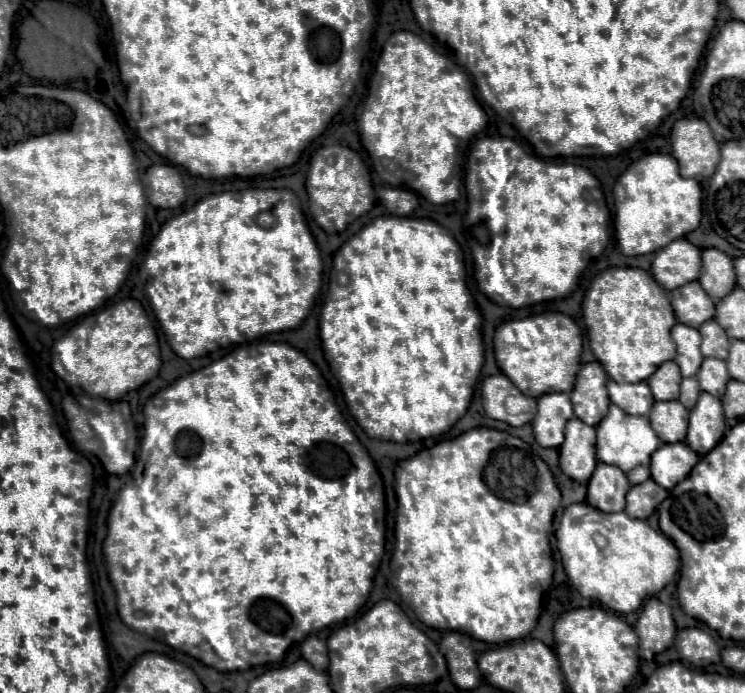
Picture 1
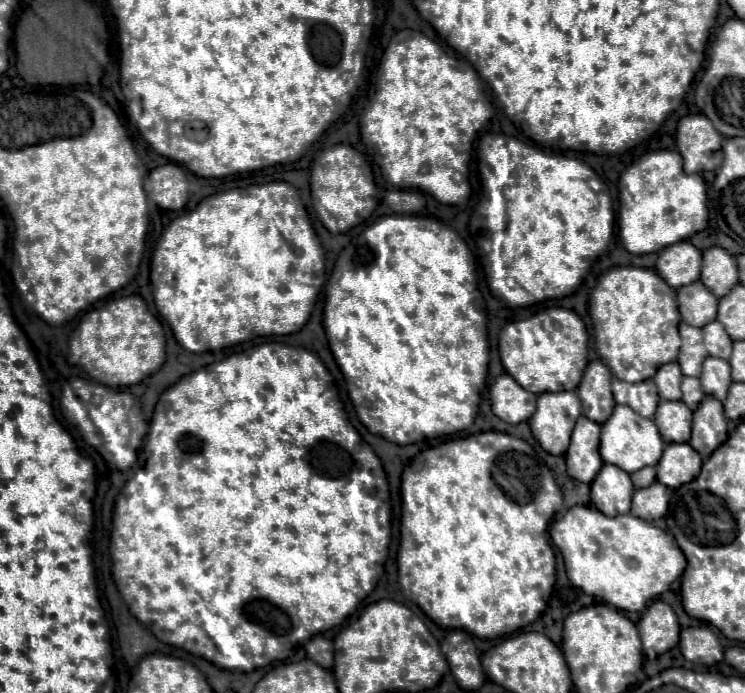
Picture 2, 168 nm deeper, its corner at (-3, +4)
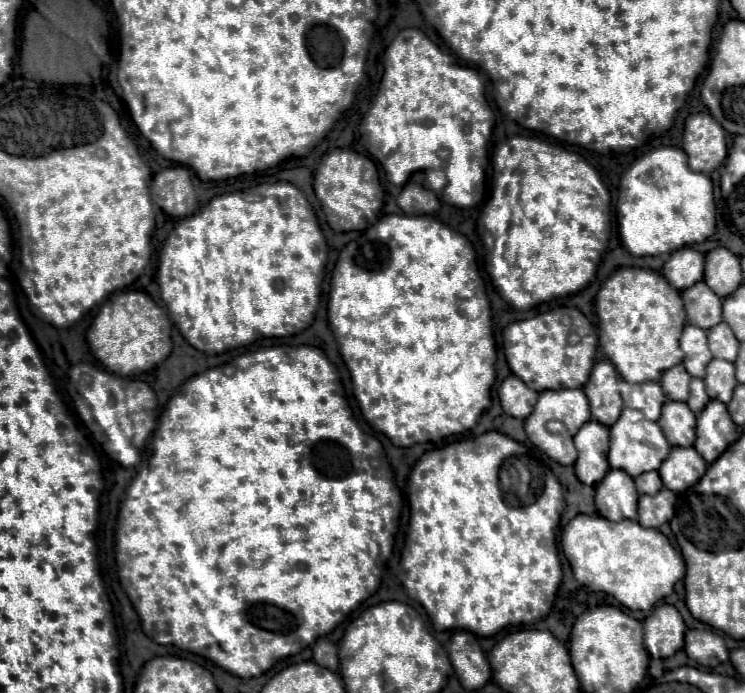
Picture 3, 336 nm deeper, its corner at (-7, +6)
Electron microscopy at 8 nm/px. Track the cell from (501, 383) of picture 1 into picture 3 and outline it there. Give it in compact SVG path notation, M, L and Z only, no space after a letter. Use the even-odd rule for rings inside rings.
M508 376L502 382L502 386L498 388L498 398L500 398L502 410L508 416L528 418L528 414L536 406L538 392L532 390L532 388L528 388L518 376ZM528 402L530 402L530 410L528 410Z

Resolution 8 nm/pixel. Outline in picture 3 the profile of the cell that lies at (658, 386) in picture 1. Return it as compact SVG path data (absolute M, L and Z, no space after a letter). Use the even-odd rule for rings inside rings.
M682 364L666 370L662 380L660 380L660 386L664 388L666 398L668 400L680 400L680 402L688 400L688 394L690 394L688 384L690 384L690 374L686 372L686 368Z

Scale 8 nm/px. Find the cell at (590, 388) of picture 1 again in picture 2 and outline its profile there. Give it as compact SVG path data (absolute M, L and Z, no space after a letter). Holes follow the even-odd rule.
M600 360L590 362L586 366L582 382L576 388L576 394L582 400L582 412L586 418L598 424L604 424L610 418L614 406L618 404L612 392L614 378L616 377L608 370L608 366Z

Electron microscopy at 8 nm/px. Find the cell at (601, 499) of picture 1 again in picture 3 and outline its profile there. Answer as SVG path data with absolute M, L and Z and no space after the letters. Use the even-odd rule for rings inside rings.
M610 470L600 484L596 484L596 510L608 520L636 518L638 492L634 478L624 470Z

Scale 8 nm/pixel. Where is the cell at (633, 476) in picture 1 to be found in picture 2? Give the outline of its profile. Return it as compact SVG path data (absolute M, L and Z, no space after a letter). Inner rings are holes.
M652 466L642 468L642 470L638 470L638 472L634 472L634 474L632 474L634 488L644 488L644 486L650 486L654 480L656 480L656 470L654 470Z

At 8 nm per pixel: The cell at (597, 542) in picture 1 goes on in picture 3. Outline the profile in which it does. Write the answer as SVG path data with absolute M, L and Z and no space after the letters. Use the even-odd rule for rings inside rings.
M578 514L574 516L564 528L560 538L562 550L572 566L574 578L588 586L594 592L606 592L614 596L622 606L630 610L650 610L656 602L670 596L674 590L674 584L684 576L686 564L682 554L670 544L670 540L656 528L644 528L638 524L638 520L620 520L610 522L598 514Z

